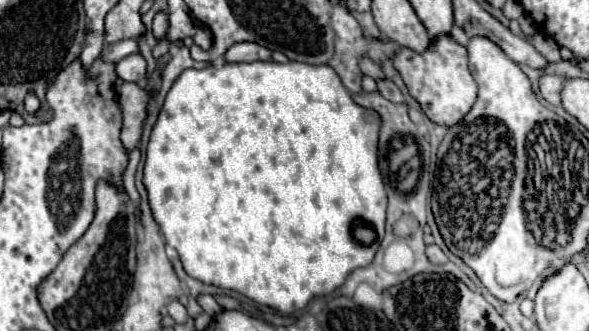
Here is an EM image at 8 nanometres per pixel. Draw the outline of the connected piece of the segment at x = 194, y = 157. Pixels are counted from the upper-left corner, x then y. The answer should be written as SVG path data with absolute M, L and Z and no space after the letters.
M274 60L250 62L250 64L224 64L220 68L206 66L202 70L184 70L172 84L158 120L152 128L152 136L146 150L144 166L144 186L148 190L148 200L152 214L166 238L166 244L174 246L184 270L204 282L218 288L236 290L246 298L270 306L282 314L292 314L308 306L316 296L326 296L340 288L354 268L368 266L384 238L386 206L388 196L378 168L378 136L380 136L380 116L364 106L358 106L350 92L342 86L340 76L330 66L314 66L304 62L278 64Z

